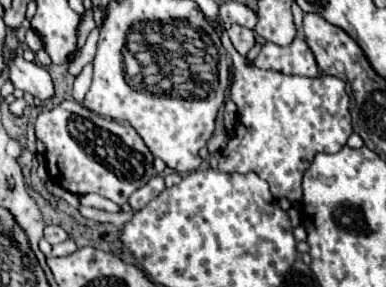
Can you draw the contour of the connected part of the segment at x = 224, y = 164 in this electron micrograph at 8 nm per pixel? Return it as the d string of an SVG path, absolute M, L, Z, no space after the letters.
M226 32L221 35L222 45L232 60L234 80L230 88L230 98L238 106L238 130L228 146L222 150L218 160L218 170L222 172L256 172L262 180L270 184L270 190L276 198L290 198L292 202L302 200L302 174L310 166L310 158L318 152L338 152L348 136L352 134L350 118L350 96L346 94L346 84L340 78L324 74L322 78L302 78L302 76L284 76L274 74L272 70L262 70L256 66L246 66L244 57L233 47Z

